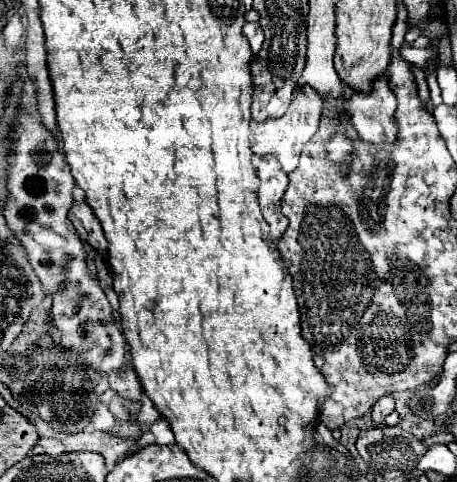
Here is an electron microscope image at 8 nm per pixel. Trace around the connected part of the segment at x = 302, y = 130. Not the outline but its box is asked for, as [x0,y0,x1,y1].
[251,89,322,173]

